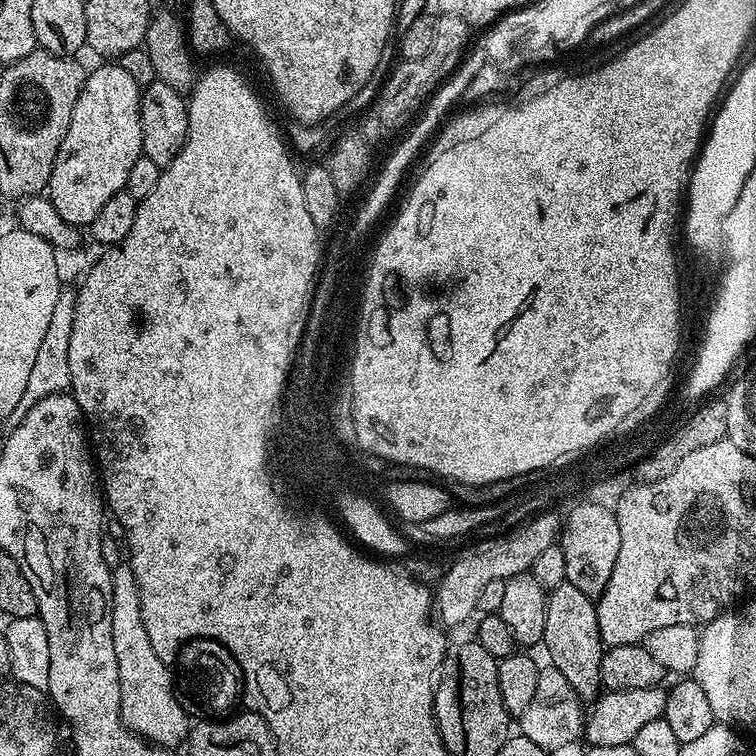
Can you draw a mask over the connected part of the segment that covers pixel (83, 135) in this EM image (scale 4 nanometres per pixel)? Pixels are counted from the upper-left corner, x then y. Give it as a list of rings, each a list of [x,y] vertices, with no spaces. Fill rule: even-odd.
[[[104,62],[101,68],[87,73],[84,85],[78,94],[78,102],[74,102],[74,114],[70,114],[70,126],[66,130],[66,138],[62,138],[62,146],[54,158],[54,170],[50,174],[50,182],[46,189],[49,202],[62,214],[68,224],[91,226],[94,218],[114,198],[114,194],[124,191],[126,178],[130,178],[130,169],[143,153],[142,122],[140,121],[141,85],[123,68],[120,62]]]

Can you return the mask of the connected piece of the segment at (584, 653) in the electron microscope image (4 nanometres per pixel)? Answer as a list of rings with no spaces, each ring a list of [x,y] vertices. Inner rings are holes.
[[[567,582],[548,592],[546,606],[546,630],[544,631],[543,647],[548,647],[552,655],[551,667],[560,671],[574,686],[581,701],[592,702],[601,695],[600,667],[606,651],[606,645],[600,640],[598,630],[598,614],[593,597],[582,594],[578,586]]]

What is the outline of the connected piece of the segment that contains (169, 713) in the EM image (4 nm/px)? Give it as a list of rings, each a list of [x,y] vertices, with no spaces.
[[[121,564],[112,571],[111,625],[114,652],[118,658],[120,716],[132,732],[163,748],[176,748],[187,739],[190,717],[181,706],[169,665],[164,664],[147,637],[142,623],[141,600],[131,565]]]

